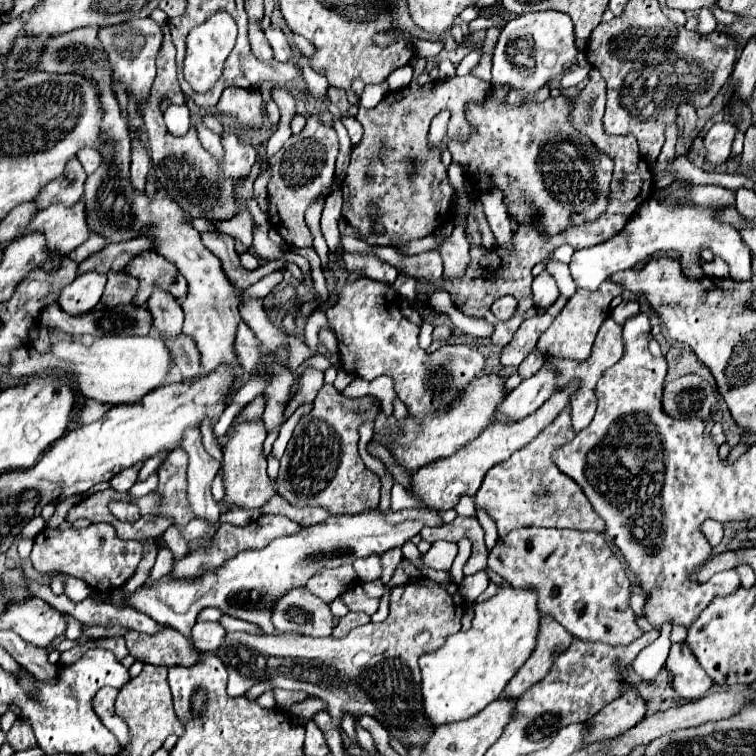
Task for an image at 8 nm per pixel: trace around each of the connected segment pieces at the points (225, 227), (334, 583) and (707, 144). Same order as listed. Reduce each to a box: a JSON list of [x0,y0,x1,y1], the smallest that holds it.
[[212,211,253,247],[306,567,356,603],[704,123,736,165]]

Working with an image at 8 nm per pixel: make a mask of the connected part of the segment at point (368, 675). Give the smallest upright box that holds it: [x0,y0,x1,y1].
[216,579,464,745]

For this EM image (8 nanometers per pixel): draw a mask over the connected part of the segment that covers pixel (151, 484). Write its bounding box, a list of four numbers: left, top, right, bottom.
[130,473,158,497]

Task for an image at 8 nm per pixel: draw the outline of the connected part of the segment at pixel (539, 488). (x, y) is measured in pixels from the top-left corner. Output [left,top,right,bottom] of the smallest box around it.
[474,409,606,535]

